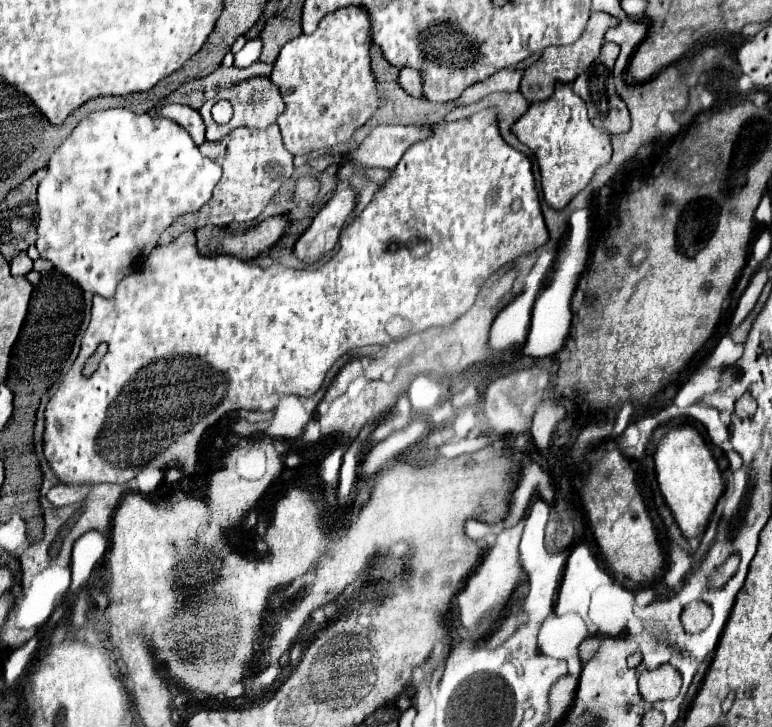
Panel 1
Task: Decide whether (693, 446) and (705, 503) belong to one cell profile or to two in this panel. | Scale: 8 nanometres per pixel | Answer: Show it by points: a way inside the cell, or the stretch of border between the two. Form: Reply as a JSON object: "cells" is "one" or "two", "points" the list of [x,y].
{"cells":"one","points":[[704,503]]}

